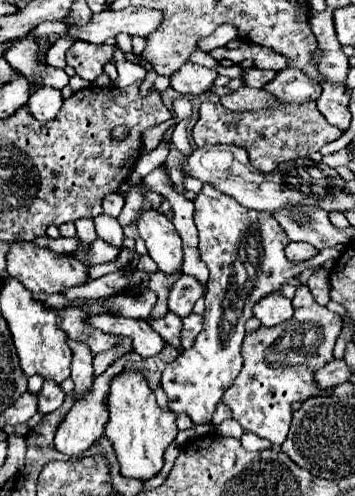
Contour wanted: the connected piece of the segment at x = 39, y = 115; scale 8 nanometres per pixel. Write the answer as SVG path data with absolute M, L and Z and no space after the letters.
M40 87L30 95L28 107L38 121L50 121L62 107L62 91L54 87Z

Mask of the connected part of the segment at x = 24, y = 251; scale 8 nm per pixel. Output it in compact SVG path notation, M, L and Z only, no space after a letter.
M26 241L10 245L8 273L10 273L10 277L18 279L32 293L44 293L44 295L60 295L66 289L80 287L88 281L86 265L82 265L74 255L60 255L50 249L34 247L32 243L26 243Z

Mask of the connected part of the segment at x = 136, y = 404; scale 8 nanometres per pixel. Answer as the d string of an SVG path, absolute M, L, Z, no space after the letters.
M122 371L112 379L106 409L110 415L110 423L106 423L106 437L114 443L122 475L152 479L162 469L164 451L178 433L174 425L176 413L158 407L154 391L150 389L142 371Z

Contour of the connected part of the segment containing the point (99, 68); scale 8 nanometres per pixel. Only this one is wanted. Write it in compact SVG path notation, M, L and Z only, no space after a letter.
M76 41L68 53L66 63L76 69L76 73L86 81L96 81L104 73L104 65L112 61L116 51L116 45L106 43L88 43L88 41Z

